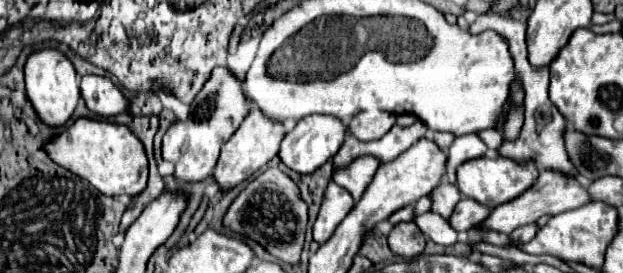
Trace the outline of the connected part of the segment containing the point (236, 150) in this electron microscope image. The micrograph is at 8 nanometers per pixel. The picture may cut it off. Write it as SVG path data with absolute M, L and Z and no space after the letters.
M260 109L250 111L250 115L242 121L242 125L238 127L238 131L222 147L220 159L218 159L216 169L214 169L214 177L216 177L218 185L220 185L220 189L232 189L234 185L238 185L244 179L248 179L254 171L258 171L260 167L264 167L278 153L282 137L284 137L284 125L282 123L272 121Z

